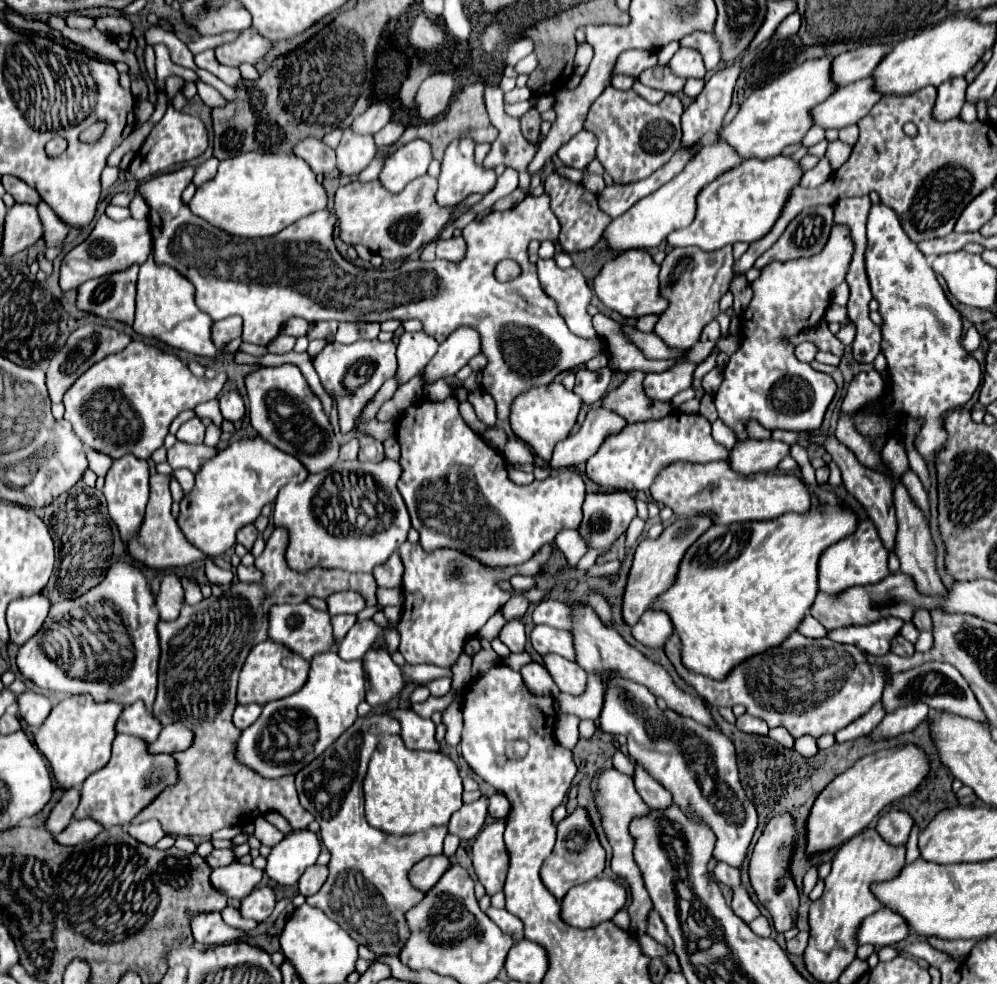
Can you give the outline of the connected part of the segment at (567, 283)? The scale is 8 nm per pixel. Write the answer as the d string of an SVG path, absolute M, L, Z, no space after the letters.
M538 260L538 280L546 294L558 304L560 316L566 320L568 328L582 338L594 338L596 332L592 328L592 318L586 307L593 296L592 289L580 274L580 270L562 270L554 264L554 260Z

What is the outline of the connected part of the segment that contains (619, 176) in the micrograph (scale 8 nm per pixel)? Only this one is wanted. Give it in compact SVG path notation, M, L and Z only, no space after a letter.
M608 86L602 96L590 106L584 128L594 132L600 140L596 158L616 184L630 184L648 178L652 172L662 168L670 156L680 148L680 116L682 102L678 96L666 94L666 98L654 106L638 96L634 90L620 92Z

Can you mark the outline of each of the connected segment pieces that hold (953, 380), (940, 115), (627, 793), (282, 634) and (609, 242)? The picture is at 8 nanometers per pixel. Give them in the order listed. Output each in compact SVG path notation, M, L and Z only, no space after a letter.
M874 204L868 216L866 272L872 296L878 300L884 318L882 352L888 360L890 382L882 398L882 422L876 416L860 416L860 420L856 420L858 430L886 442L892 430L898 428L902 416L920 416L924 418L924 426L916 436L916 448L922 458L932 464L934 454L946 442L942 418L972 398L980 386L980 366L960 344L962 316L946 300L934 270L902 230L896 212L884 204Z
M954 78L938 86L938 100L934 106L936 120L950 120L956 118L964 106L964 92L968 88L966 78Z
M606 768L606 770L600 772L600 776L598 776L598 790L594 792L594 800L596 800L596 806L598 806L600 818L602 818L602 828L604 828L606 840L612 846L612 860L610 860L612 872L614 874L620 874L630 884L630 890L632 890L632 904L628 906L628 912L630 912L630 918L632 918L630 930L632 932L644 932L646 930L648 912L652 910L652 900L650 900L650 896L648 896L648 892L644 888L640 868L636 866L634 856L632 856L634 840L632 840L632 836L628 832L628 826L630 826L632 818L642 816L650 808L644 804L644 800L640 800L640 794L634 788L632 776L622 774L616 768Z
M306 602L272 606L272 610L270 610L270 640L286 644L288 648L292 648L292 652L300 654L306 660L312 660L316 654L324 654L336 646L336 640L332 634L332 624L330 624L330 614L316 610Z
M716 136L710 144L704 144L690 160L690 164L668 184L664 184L662 188L658 188L654 194L646 196L644 200L638 200L628 212L624 212L622 216L614 218L608 228L604 230L604 240L610 252L610 258L620 256L620 252L628 252L628 250L650 250L660 246L670 232L686 228L688 224L692 224L694 216L696 216L696 196L700 194L700 190L716 180L716 176L740 166L746 158L742 158L736 150L732 150L730 144L726 144L722 140L722 136Z

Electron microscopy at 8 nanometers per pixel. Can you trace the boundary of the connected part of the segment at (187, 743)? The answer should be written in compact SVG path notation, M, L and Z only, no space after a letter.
M176 722L170 726L164 726L164 730L160 732L158 740L150 744L150 752L164 752L164 754L174 754L174 752L182 752L184 748L192 746L192 730L184 728L184 724Z

